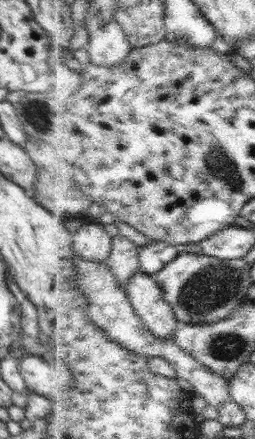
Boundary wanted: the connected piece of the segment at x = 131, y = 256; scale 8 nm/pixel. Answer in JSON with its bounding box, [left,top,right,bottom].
[109,234,144,285]

